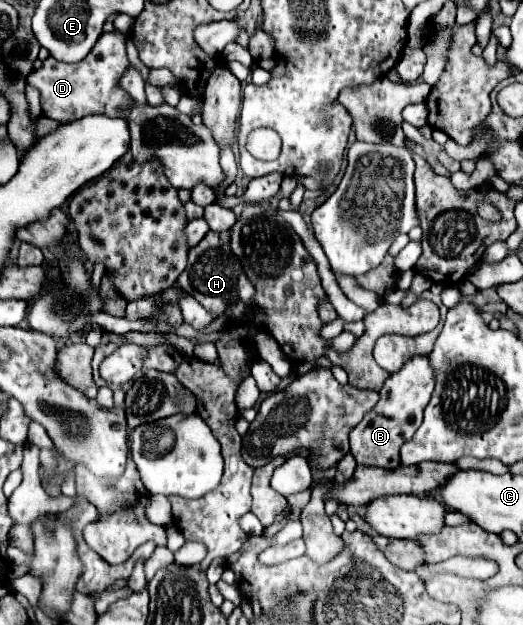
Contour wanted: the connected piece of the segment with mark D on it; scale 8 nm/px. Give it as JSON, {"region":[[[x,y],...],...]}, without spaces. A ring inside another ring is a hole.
{"region":[[[114,30],[101,34],[86,59],[70,65],[48,57],[40,69],[32,69],[26,83],[40,91],[42,113],[58,123],[78,121],[86,115],[106,115],[124,117],[128,121],[132,99],[120,89],[120,79],[130,66],[126,52],[127,35]]]}

